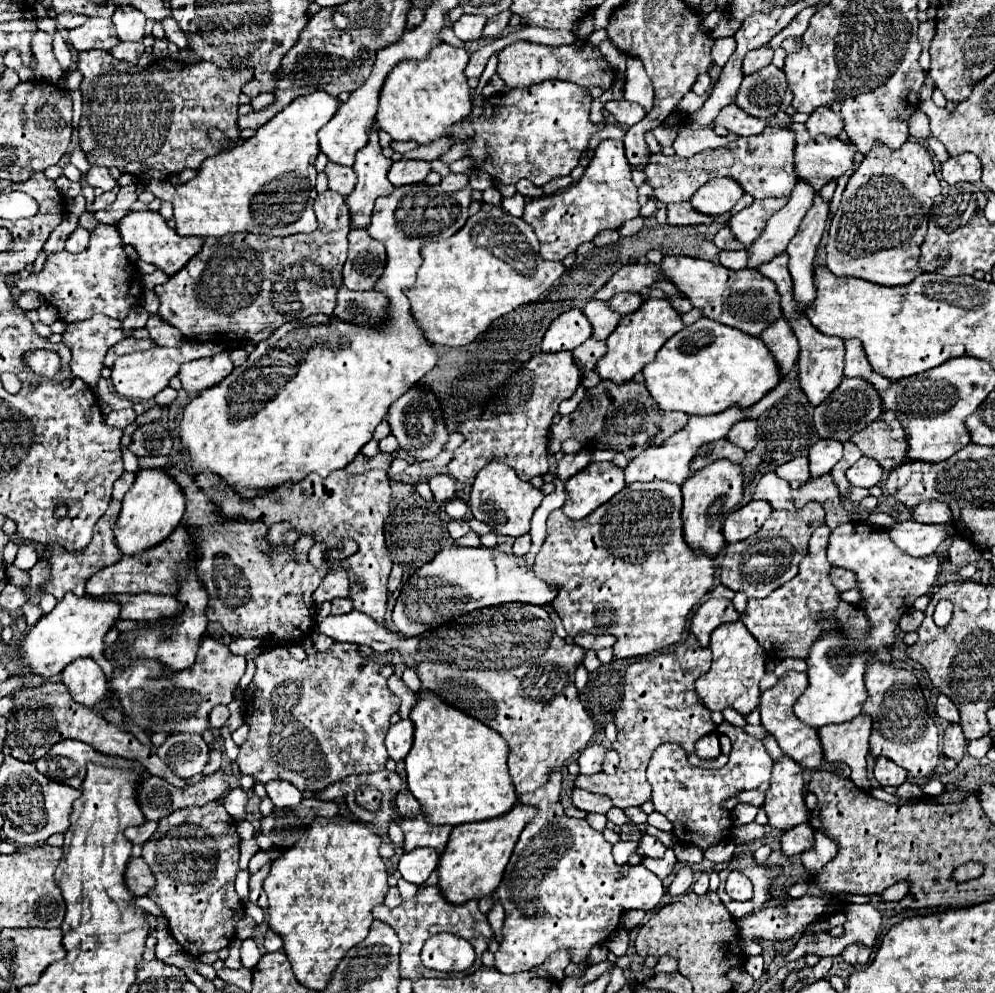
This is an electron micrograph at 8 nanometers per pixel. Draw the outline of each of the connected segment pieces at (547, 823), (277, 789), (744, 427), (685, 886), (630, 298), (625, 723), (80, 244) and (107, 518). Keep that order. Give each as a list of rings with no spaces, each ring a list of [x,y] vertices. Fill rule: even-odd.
[[[553,771],[543,787],[519,797],[519,801],[533,801],[533,805],[537,807],[537,815],[521,831],[513,855],[507,863],[503,881],[497,889],[499,903],[505,909],[505,925],[503,941],[499,945],[499,951],[495,953],[495,969],[507,975],[529,971],[531,967],[541,965],[551,953],[561,949],[567,949],[567,953],[571,953],[571,963],[585,963],[589,959],[589,951],[595,945],[603,943],[619,927],[619,919],[625,911],[653,911],[665,895],[661,879],[655,873],[647,871],[643,865],[617,867],[611,855],[611,843],[605,841],[603,833],[591,829],[585,819],[567,817],[563,805],[559,803],[559,791],[561,773]],[[559,831],[567,835],[567,847],[563,847],[563,855],[559,855]]]
[[[271,781],[267,783],[267,795],[271,797],[275,807],[295,807],[303,795],[287,781]]]
[[[739,421],[727,433],[727,441],[741,447],[743,451],[751,451],[757,445],[757,423],[755,421]]]
[[[681,867],[681,869],[677,871],[673,883],[669,885],[669,895],[671,895],[671,897],[679,897],[679,895],[687,893],[693,883],[695,883],[695,873],[691,871],[691,867]]]
[[[623,293],[623,295],[615,295],[615,299],[611,299],[609,303],[613,311],[617,311],[619,315],[629,315],[641,307],[643,297],[639,293]]]
[[[689,635],[683,643],[675,645],[667,653],[645,657],[633,663],[625,673],[625,693],[619,711],[615,713],[617,725],[617,739],[611,747],[617,751],[621,763],[615,775],[577,775],[575,787],[587,789],[591,793],[605,795],[613,801],[615,807],[641,807],[645,801],[651,799],[651,785],[645,779],[647,763],[653,751],[663,743],[679,743],[689,755],[689,763],[703,769],[719,769],[727,763],[731,743],[729,739],[721,741],[721,755],[717,759],[701,761],[695,753],[695,743],[715,731],[715,723],[711,721],[711,713],[695,699],[695,681],[707,673],[711,667],[711,651],[699,647],[697,639]]]
[[[77,227],[77,229],[69,235],[69,239],[67,239],[67,243],[65,243],[65,249],[67,249],[69,253],[81,253],[81,251],[87,247],[87,243],[89,243],[89,231],[83,229],[83,227]]]
[[[125,473],[123,477],[117,479],[115,487],[113,487],[113,499],[111,499],[111,505],[109,505],[109,511],[97,521],[95,525],[95,531],[93,531],[93,539],[91,543],[79,551],[79,553],[67,553],[67,551],[55,551],[53,547],[53,557],[51,557],[51,547],[47,547],[43,551],[43,557],[49,561],[49,567],[51,567],[51,575],[49,575],[49,581],[43,583],[43,591],[45,593],[51,593],[55,595],[55,599],[63,599],[65,593],[75,593],[75,595],[85,595],[85,581],[89,575],[93,575],[95,571],[101,571],[103,567],[111,565],[111,563],[117,563],[121,559],[121,551],[115,549],[115,537],[113,537],[113,525],[117,521],[117,515],[119,515],[119,509],[121,509],[121,501],[127,493],[127,489],[133,485],[135,481],[135,475],[133,473]]]

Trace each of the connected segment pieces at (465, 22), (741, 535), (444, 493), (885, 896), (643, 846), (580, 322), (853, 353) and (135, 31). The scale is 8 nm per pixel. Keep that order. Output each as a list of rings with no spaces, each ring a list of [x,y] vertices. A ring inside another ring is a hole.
[[[463,14],[463,17],[453,25],[455,35],[463,42],[477,41],[482,38],[487,17],[483,15]]]
[[[749,501],[737,511],[731,511],[723,525],[723,535],[727,543],[737,543],[755,535],[765,523],[765,519],[771,515],[771,511],[771,505],[763,501]]]
[[[435,475],[429,479],[429,487],[433,491],[433,497],[437,501],[449,501],[455,497],[455,479],[451,479],[449,475]]]
[[[897,883],[895,887],[889,887],[887,891],[883,891],[879,895],[879,901],[887,903],[887,901],[901,901],[907,895],[907,883]]]
[[[643,835],[639,839],[639,847],[635,849],[635,853],[639,857],[655,857],[655,859],[663,857],[665,851],[667,851],[667,847],[657,837],[651,837],[651,835]]]
[[[569,309],[561,313],[551,327],[547,329],[543,337],[543,351],[555,353],[555,351],[573,351],[581,343],[585,343],[593,333],[593,327],[589,319],[583,315],[581,309]]]
[[[847,339],[845,351],[847,351],[845,353],[845,377],[861,377],[867,383],[871,383],[877,391],[885,391],[891,385],[889,379],[871,371],[871,365],[867,363],[867,357],[863,355],[863,347],[857,339]]]
[[[117,7],[111,21],[119,41],[141,41],[145,37],[145,15],[135,7]]]

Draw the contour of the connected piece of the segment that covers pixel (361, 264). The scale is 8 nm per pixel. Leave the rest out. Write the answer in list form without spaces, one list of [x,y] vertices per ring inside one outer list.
[[[353,229],[349,233],[349,257],[343,267],[343,285],[351,291],[371,291],[381,279],[385,263],[387,251],[383,243],[375,241],[367,229]]]

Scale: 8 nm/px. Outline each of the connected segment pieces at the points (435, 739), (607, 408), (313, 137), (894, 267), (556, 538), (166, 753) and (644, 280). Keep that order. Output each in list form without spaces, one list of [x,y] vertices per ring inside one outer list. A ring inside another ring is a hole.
[[[423,691],[417,697],[417,705],[411,711],[411,721],[415,723],[415,741],[409,755],[405,757],[409,791],[421,803],[425,817],[431,825],[455,827],[461,823],[485,821],[509,813],[517,805],[517,791],[507,769],[507,741],[497,735],[497,731],[491,731],[477,719],[471,719],[469,715],[463,715],[463,711],[455,711],[453,707],[447,707],[441,699],[433,697],[435,695],[431,695],[429,691]]]
[[[601,381],[597,385],[597,395],[593,395],[593,399],[587,399],[587,405],[591,407],[591,419],[587,419],[587,411],[583,411],[585,403],[579,405],[577,411],[561,417],[561,421],[551,427],[549,431],[551,441],[561,443],[565,439],[577,439],[585,447],[595,445],[597,449],[615,449],[619,453],[637,457],[647,447],[655,447],[663,443],[665,439],[669,439],[673,433],[681,431],[687,425],[689,415],[661,411],[651,397],[649,397],[649,403],[641,401],[643,399],[641,391],[645,389],[637,387],[635,381],[629,381],[623,385]]]
[[[315,91],[305,97],[293,99],[285,109],[281,109],[271,121],[267,121],[255,135],[241,145],[223,151],[219,155],[207,157],[197,175],[185,185],[175,189],[173,209],[175,209],[175,231],[181,237],[223,237],[229,233],[263,233],[263,235],[295,235],[295,233],[311,233],[317,229],[317,219],[313,213],[313,201],[317,197],[315,191],[315,165],[313,161],[319,155],[317,133],[323,125],[339,109],[339,99],[327,95],[325,91]]]
[[[907,141],[897,151],[875,147],[849,179],[827,239],[827,267],[839,277],[859,277],[879,285],[907,285],[919,271],[919,245],[927,233],[933,197],[941,193],[929,151]]]
[[[655,481],[655,483],[633,483],[627,485],[623,491],[619,491],[619,495],[615,495],[615,499],[611,499],[611,503],[605,503],[603,507],[599,507],[599,511],[591,513],[587,519],[583,519],[583,523],[575,523],[571,519],[567,519],[567,515],[563,515],[561,509],[555,509],[549,519],[547,519],[547,539],[535,559],[535,573],[541,575],[541,579],[547,581],[555,581],[561,585],[559,595],[555,597],[555,601],[551,603],[553,609],[559,613],[565,631],[567,633],[593,633],[593,635],[613,635],[617,637],[617,643],[613,645],[613,659],[629,659],[629,657],[639,657],[639,655],[649,655],[653,651],[659,651],[663,647],[675,645],[681,641],[685,623],[687,623],[687,615],[689,611],[701,603],[701,599],[705,597],[705,593],[711,591],[713,585],[713,559],[707,559],[707,555],[703,557],[699,551],[691,551],[691,547],[687,547],[685,539],[683,539],[683,525],[679,519],[679,511],[681,511],[681,487],[669,481]]]
[[[169,735],[165,743],[155,749],[155,753],[161,761],[167,763],[167,767],[171,767],[171,771],[181,775],[189,785],[197,784],[204,779],[205,775],[201,771],[209,761],[209,745],[201,739],[201,735]]]
[[[633,263],[633,265],[625,265],[621,267],[617,273],[613,273],[613,277],[591,295],[591,299],[597,301],[609,301],[615,293],[623,293],[623,291],[643,291],[645,287],[651,287],[651,283],[665,279],[661,269],[653,263],[649,265],[641,265],[641,263]]]

